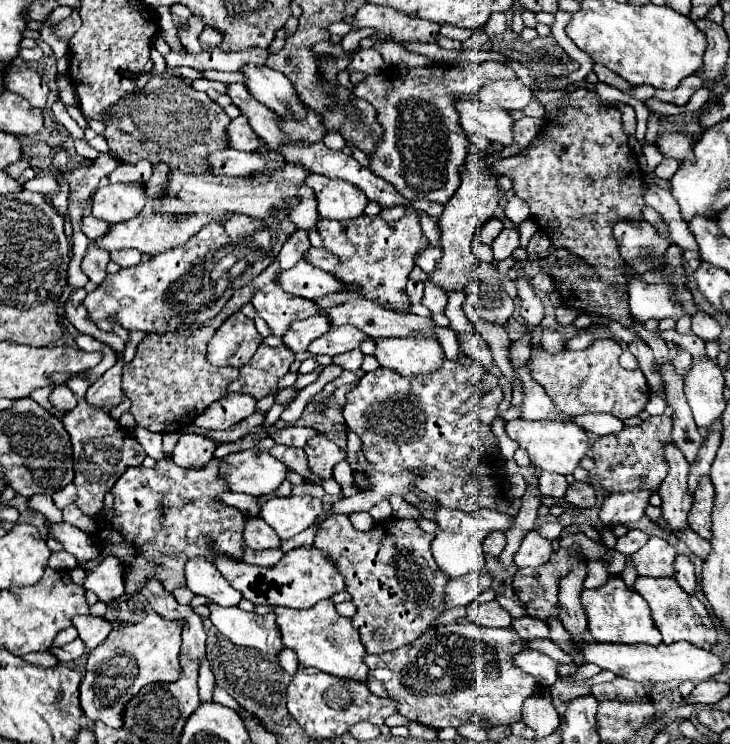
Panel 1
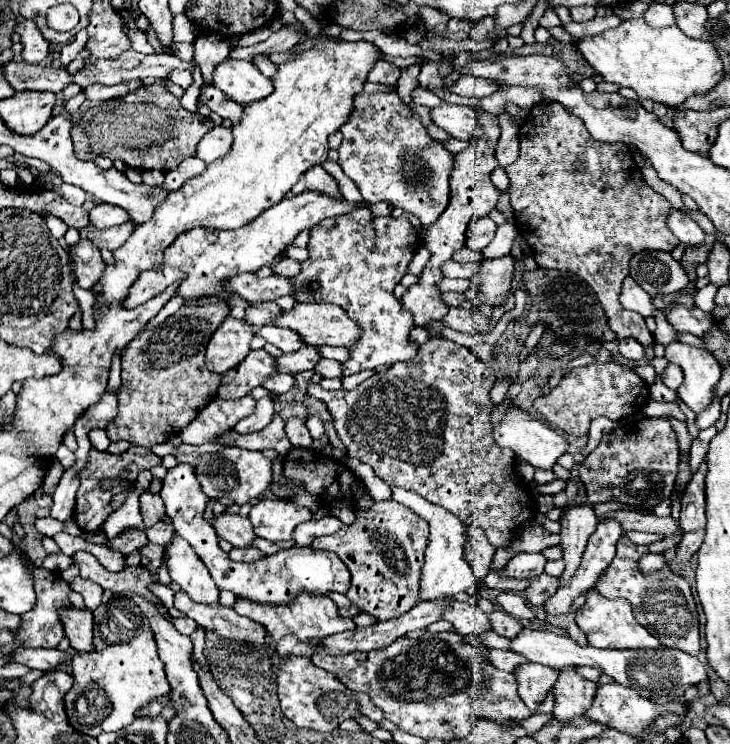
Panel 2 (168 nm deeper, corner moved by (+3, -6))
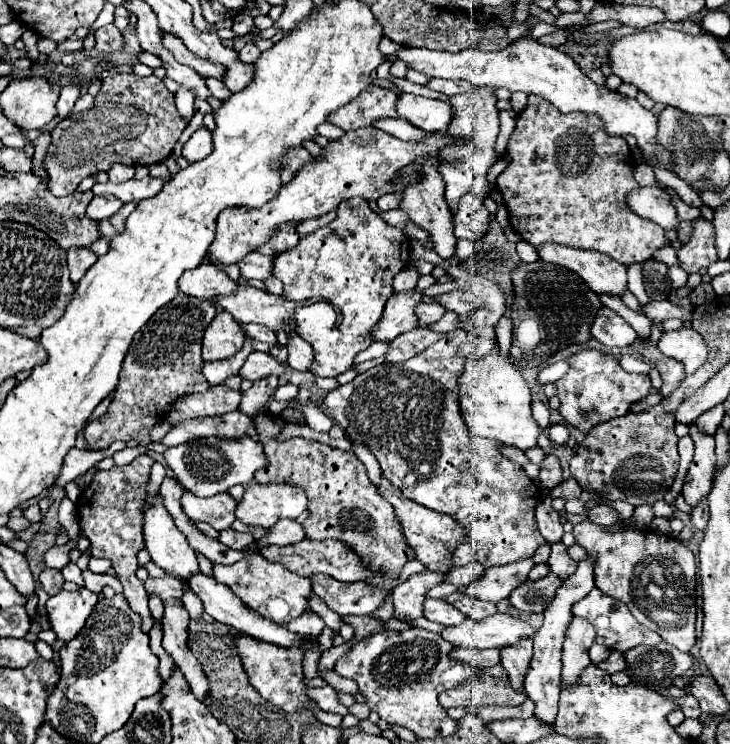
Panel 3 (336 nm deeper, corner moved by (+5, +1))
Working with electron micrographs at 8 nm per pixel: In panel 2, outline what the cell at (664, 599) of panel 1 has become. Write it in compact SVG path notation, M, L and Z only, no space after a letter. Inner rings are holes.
M622 535L616 545L616 557L604 569L594 589L598 589L598 593L608 599L622 597L630 601L636 621L642 627L646 627L648 633L652 633L662 645L680 649L688 655L698 655L700 651L698 611L688 581L682 577L682 573L674 571L670 563L664 563L664 567L658 569L656 573L642 573L638 561L646 553L648 553L646 545L636 545L626 535Z

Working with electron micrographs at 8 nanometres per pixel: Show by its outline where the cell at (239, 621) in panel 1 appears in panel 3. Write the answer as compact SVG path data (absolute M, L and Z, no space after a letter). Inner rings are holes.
M166 576L166 578L148 578L144 582L146 592L148 594L158 594L162 600L182 600L184 592L190 590L190 584L186 580L178 580L174 576Z

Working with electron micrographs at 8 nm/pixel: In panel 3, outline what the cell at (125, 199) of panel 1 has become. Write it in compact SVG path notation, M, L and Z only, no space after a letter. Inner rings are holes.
M110 194L94 196L88 210L86 210L86 216L100 222L100 220L106 220L106 218L114 216L120 208L122 208L122 202L118 202L118 198L110 196Z

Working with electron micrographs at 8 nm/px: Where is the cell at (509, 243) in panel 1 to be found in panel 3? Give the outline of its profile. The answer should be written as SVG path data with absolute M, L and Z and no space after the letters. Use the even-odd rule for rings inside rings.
M480 274L474 276L472 290L456 292L466 292L466 318L470 318L472 322L468 324L468 334L466 328L460 326L410 360L398 364L384 362L380 366L374 366L370 372L358 374L352 382L326 392L322 408L338 426L346 430L348 440L364 444L378 458L382 474L394 486L398 486L406 498L458 518L458 522L468 532L468 544L472 544L472 548L476 550L476 560L482 566L490 568L510 564L520 558L530 558L534 556L536 548L546 542L538 532L534 520L534 506L540 500L540 490L518 464L502 456L500 442L470 434L470 428L466 426L466 420L460 412L462 408L458 404L458 378L462 376L466 362L470 358L484 358L498 344L494 326L506 310L504 292L496 282Z

